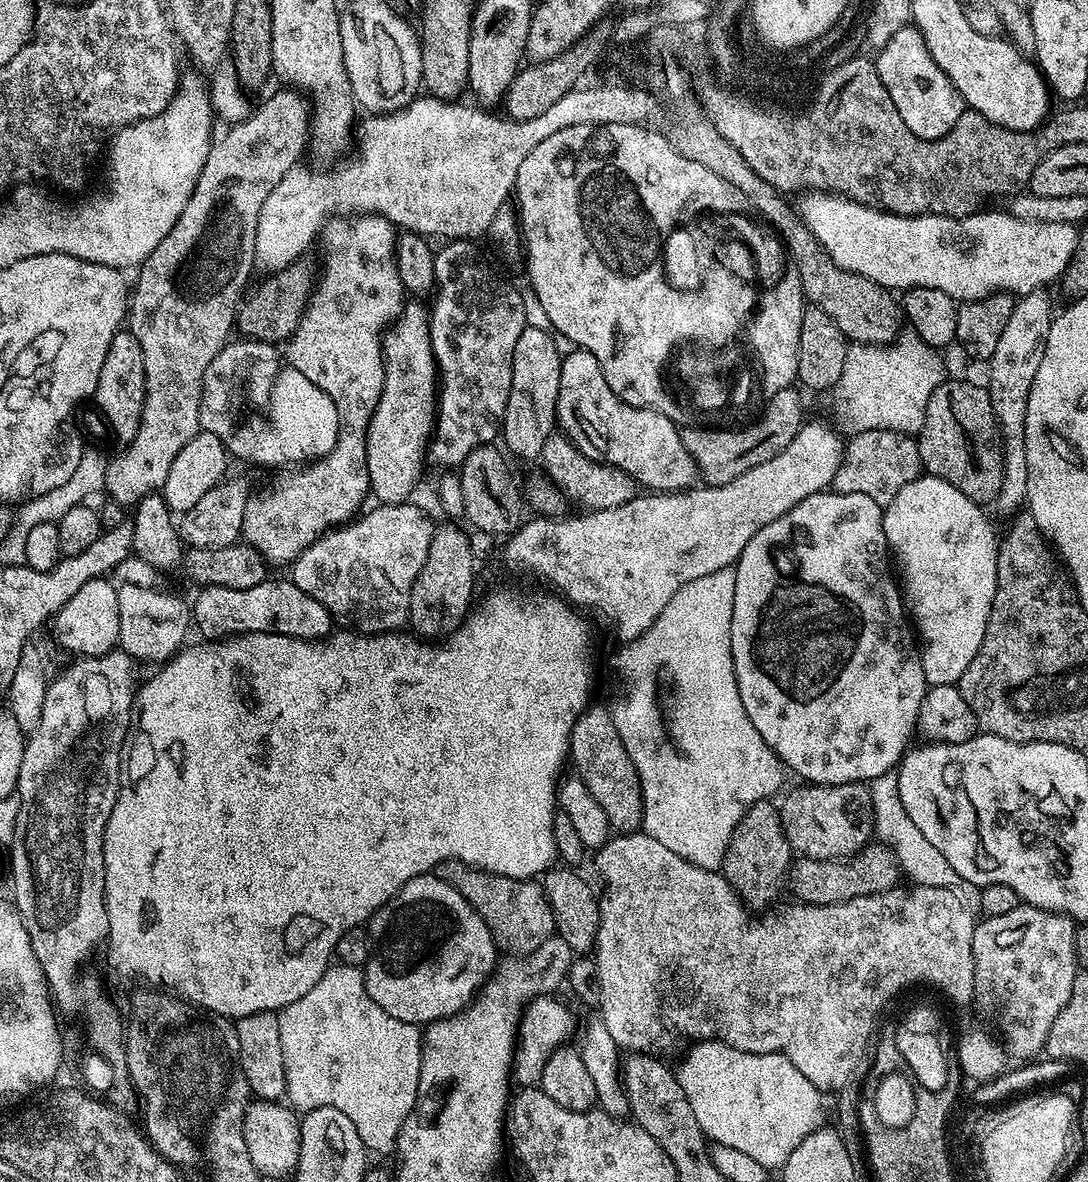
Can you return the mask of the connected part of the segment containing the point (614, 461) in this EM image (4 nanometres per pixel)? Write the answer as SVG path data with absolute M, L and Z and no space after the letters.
M576 348L561 362L556 423L559 431L593 462L620 468L652 494L686 492L697 483L696 463L686 450L681 429L655 408L635 408L618 398L598 366L598 358Z

